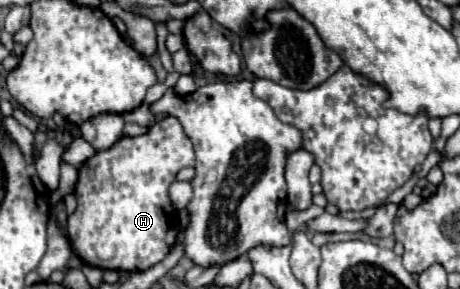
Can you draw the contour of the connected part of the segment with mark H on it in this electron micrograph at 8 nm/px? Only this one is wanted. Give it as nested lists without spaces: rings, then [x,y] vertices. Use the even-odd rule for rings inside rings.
[[[166,116],[162,120],[158,120],[146,134],[142,136],[124,136],[120,138],[114,146],[110,146],[108,150],[100,150],[96,152],[92,158],[88,158],[80,170],[78,170],[78,182],[76,182],[76,188],[74,188],[74,196],[76,196],[76,210],[74,214],[70,214],[68,218],[68,242],[72,246],[72,252],[84,262],[84,264],[90,264],[90,266],[96,266],[96,268],[102,268],[102,270],[118,270],[118,272],[142,272],[142,270],[148,270],[152,268],[154,264],[158,264],[168,252],[170,248],[174,246],[176,242],[176,234],[178,234],[178,228],[180,228],[180,222],[176,218],[176,210],[168,198],[168,186],[176,180],[176,174],[180,168],[186,168],[186,166],[192,166],[194,164],[194,148],[192,148],[192,142],[188,140],[184,128],[180,126],[180,122],[174,118],[174,116]]]

